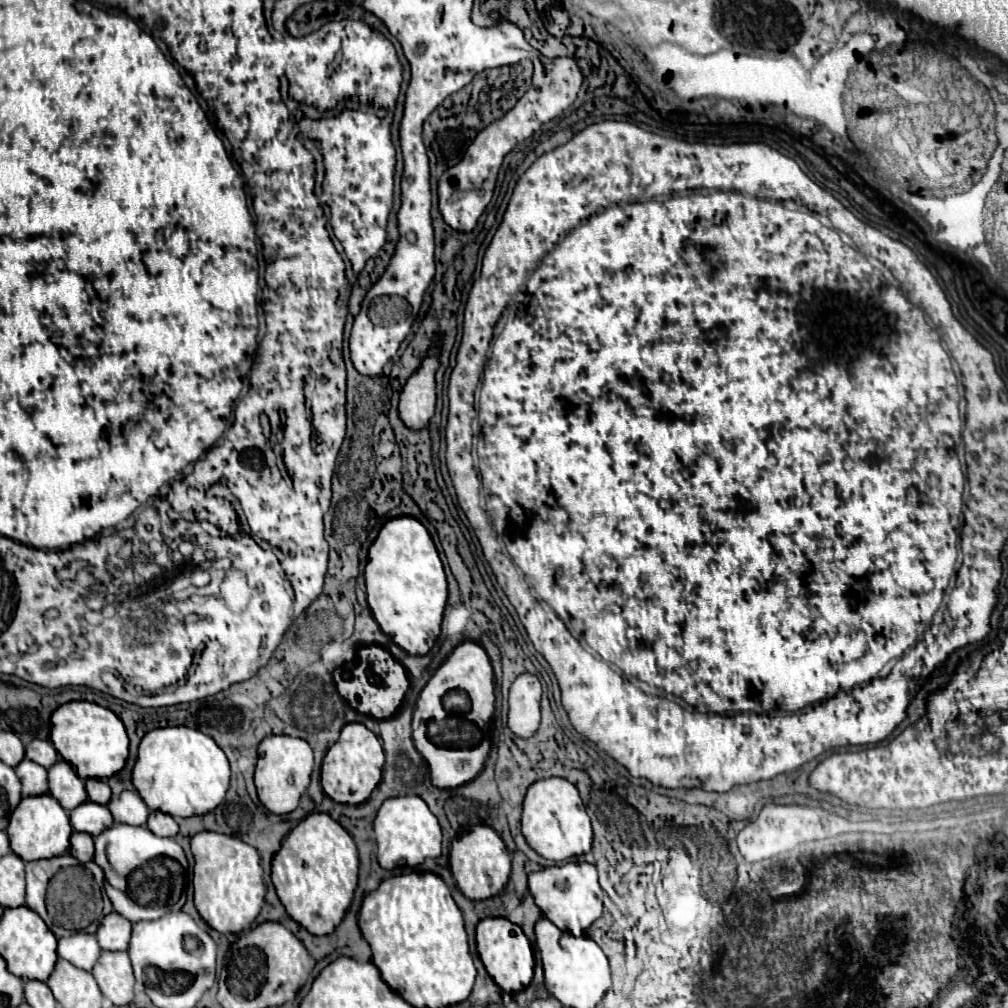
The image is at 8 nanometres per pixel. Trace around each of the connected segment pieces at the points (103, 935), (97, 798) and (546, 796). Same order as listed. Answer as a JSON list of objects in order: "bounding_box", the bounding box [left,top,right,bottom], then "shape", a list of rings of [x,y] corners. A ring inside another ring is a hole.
[{"bounding_box":[97,912,131,950],"shape":[[[117,912],[107,914],[97,930],[97,940],[103,950],[127,950],[129,938],[131,922]]]},{"bounding_box":[87,780,111,804],"shape":[[[87,780],[87,794],[91,802],[107,804],[111,800],[111,788],[105,780]]]},{"bounding_box":[523,778,593,860],"shape":[[[545,778],[529,786],[523,802],[523,836],[527,844],[547,860],[569,860],[587,854],[593,844],[591,820],[585,812],[577,788],[565,778]],[[579,806],[579,808],[577,808]]]}]

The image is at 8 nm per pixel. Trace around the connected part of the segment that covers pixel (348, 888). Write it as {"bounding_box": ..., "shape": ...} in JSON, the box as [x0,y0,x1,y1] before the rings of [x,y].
{"bounding_box":[271,812,359,936],"shape":[[[313,812],[287,834],[271,866],[271,878],[287,914],[315,936],[331,934],[343,920],[357,888],[359,856],[349,832],[329,814]]]}

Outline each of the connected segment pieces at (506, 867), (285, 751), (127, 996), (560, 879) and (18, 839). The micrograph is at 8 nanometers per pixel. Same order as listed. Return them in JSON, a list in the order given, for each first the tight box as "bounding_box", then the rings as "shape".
[{"bounding_box":[449,826,511,900],"shape":[[[473,826],[471,832],[453,840],[451,854],[449,854],[449,866],[451,866],[453,878],[457,880],[457,886],[467,898],[485,900],[485,898],[499,894],[505,888],[509,874],[511,874],[511,856],[501,836],[493,828]]]},{"bounding_box":[255,736,313,814],"shape":[[[267,736],[259,744],[255,786],[259,800],[273,814],[289,814],[297,808],[301,794],[309,786],[311,772],[313,772],[313,750],[305,740],[293,736]]]},{"bounding_box":[93,952,135,1006],"shape":[[[103,952],[93,968],[93,976],[115,1006],[125,1006],[133,1000],[135,976],[127,952]]]},{"bounding_box":[529,862,603,936],"shape":[[[567,862],[563,866],[551,866],[533,872],[529,874],[529,890],[545,918],[573,936],[581,936],[601,916],[603,910],[603,890],[597,880],[597,868],[589,862]]]},{"bounding_box":[7,794,73,862],"shape":[[[41,794],[41,796],[31,796],[31,798],[21,800],[21,804],[15,808],[11,816],[7,834],[11,840],[11,850],[17,856],[21,856],[25,862],[31,862],[31,860],[67,854],[71,848],[69,838],[73,834],[73,828],[61,804],[51,794]]]}]

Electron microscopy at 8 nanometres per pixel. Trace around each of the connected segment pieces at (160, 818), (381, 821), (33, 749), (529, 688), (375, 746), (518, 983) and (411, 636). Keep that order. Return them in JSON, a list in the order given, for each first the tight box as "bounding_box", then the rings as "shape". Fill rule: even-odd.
[{"bounding_box":[147,812,179,836],"shape":[[[151,812],[147,826],[157,836],[177,836],[177,832],[179,832],[179,826],[173,820],[173,816],[163,814],[163,812]]]},{"bounding_box":[373,796,441,870],"shape":[[[419,796],[385,800],[377,812],[373,828],[377,840],[377,860],[385,870],[395,870],[397,866],[417,866],[423,864],[425,858],[441,856],[441,826],[425,800]]]},{"bounding_box":[25,740,59,768],"shape":[[[33,740],[27,748],[25,748],[25,756],[37,764],[41,764],[43,768],[51,768],[57,760],[59,754],[55,750],[55,746],[49,740]]]},{"bounding_box":[509,674,541,738],"shape":[[[521,674],[509,690],[509,728],[521,738],[529,738],[537,732],[541,712],[541,682],[533,674]]]},{"bounding_box":[321,722,385,804],"shape":[[[357,722],[347,724],[341,730],[339,740],[329,748],[323,760],[323,770],[321,770],[323,790],[335,802],[361,804],[371,796],[371,792],[381,782],[383,764],[385,764],[385,754],[383,754],[379,738],[363,724],[357,724]]]},{"bounding_box":[477,918,533,992],"shape":[[[485,918],[477,924],[477,952],[493,978],[493,982],[505,992],[521,992],[533,980],[533,950],[517,924],[511,924],[505,918]]]},{"bounding_box":[365,516,447,656],"shape":[[[399,516],[389,520],[379,530],[377,540],[369,548],[369,562],[365,566],[365,584],[367,584],[367,602],[381,630],[405,652],[413,656],[427,654],[441,632],[441,618],[447,604],[447,578],[433,538],[417,518]]]}]

